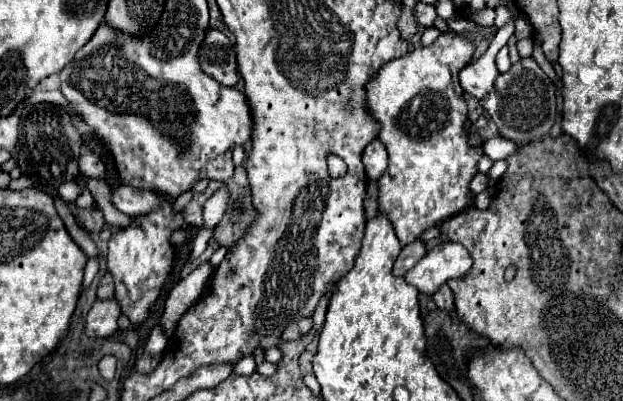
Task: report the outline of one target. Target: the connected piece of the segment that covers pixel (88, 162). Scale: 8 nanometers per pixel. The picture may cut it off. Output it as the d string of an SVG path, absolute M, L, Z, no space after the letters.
M94 153L80 155L78 165L80 165L80 173L86 175L86 177L102 177L104 175L104 163Z

